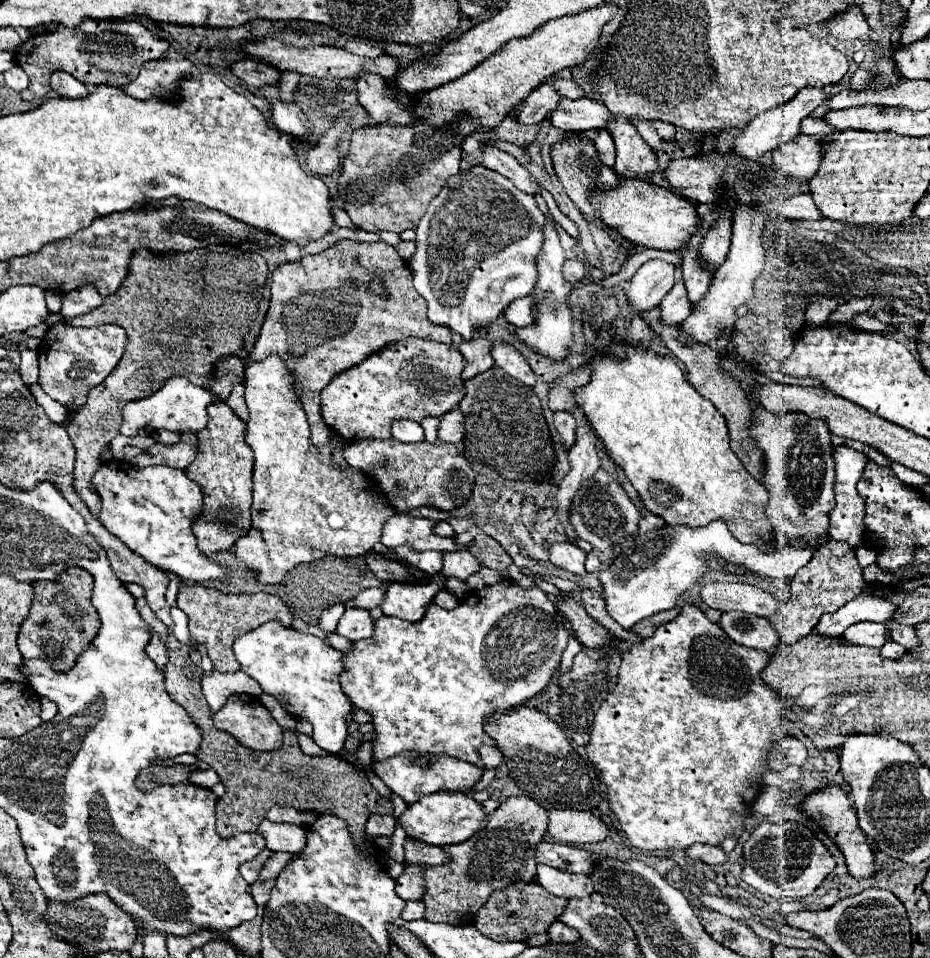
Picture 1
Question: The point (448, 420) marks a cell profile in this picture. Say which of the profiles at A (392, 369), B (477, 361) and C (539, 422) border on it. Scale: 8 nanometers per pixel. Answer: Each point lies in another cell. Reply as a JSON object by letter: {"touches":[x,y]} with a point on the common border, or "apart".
{"A":{"touches":[448,411]},"B":"apart","C":{"touches":[463,423]}}

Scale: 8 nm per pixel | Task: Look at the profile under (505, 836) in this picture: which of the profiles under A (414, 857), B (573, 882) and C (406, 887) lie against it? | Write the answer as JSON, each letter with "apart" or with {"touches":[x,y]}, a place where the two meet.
{"A":{"touches":[439,863]},"B":{"touches":[536,872]},"C":{"touches":[424,882]}}

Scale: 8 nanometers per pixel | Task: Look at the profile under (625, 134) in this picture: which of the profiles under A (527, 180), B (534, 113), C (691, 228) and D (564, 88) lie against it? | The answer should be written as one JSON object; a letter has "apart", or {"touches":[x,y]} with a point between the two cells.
{"A":"apart","B":"apart","C":{"touches":[634,179]},"D":"apart"}

